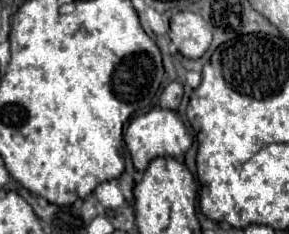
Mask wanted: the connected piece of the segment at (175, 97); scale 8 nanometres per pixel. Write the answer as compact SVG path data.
M169 82L161 94L161 108L169 108L169 110L177 110L177 106L181 104L183 98L183 86L181 82Z

